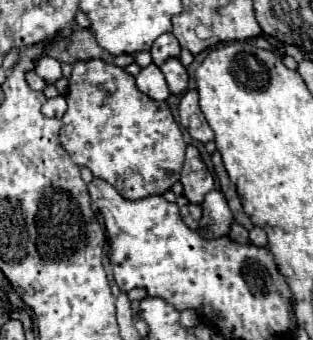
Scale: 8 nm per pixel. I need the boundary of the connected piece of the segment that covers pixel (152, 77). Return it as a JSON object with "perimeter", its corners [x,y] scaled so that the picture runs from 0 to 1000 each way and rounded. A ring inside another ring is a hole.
{"perimeter":[[[476,188],[470,200],[457,200],[438,224],[438,259],[470,276],[476,288],[489,294],[534,294],[546,282],[540,259],[534,259],[534,241],[527,241],[527,224],[521,212],[508,206],[508,194],[495,188]]]}

